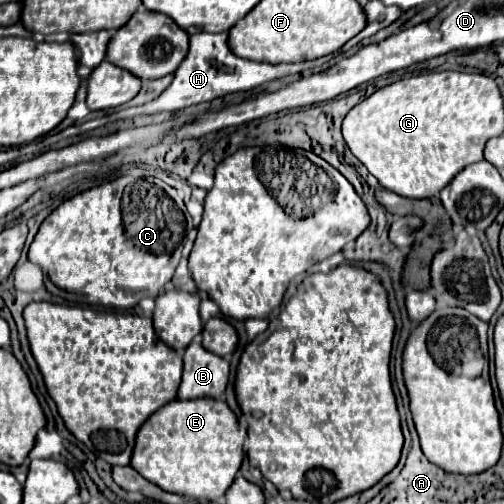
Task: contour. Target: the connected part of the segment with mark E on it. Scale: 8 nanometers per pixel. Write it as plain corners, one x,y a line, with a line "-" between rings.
175,399
167,403
163,409
157,409
139,429
135,451
131,457
131,467
141,473
151,483
159,485
165,491
177,495
189,495
199,501
215,501
227,493
231,483
235,481
237,471
241,469
241,461
245,455
245,429
241,427
237,415
225,401
219,399

